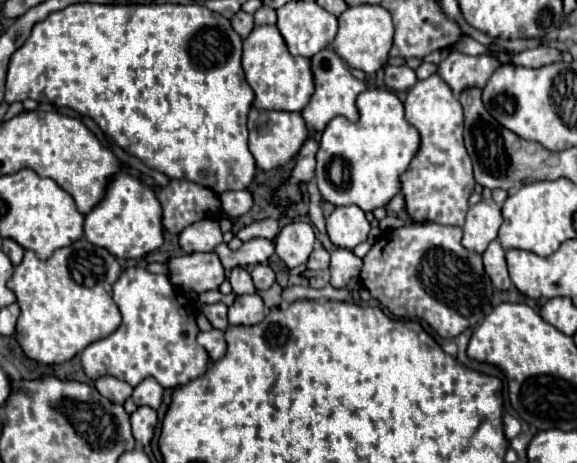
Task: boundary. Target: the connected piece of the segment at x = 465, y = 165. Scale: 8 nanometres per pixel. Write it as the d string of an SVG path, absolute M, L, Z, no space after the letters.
M439 74L429 76L427 80L419 80L405 98L405 120L417 128L421 136L419 150L411 160L409 168L401 176L401 194L405 198L405 210L413 222L437 222L437 224L451 224L463 226L465 214L469 210L469 196L475 188L473 178L473 164L465 150L463 142L463 108L459 100L453 96L451 88L439 78Z

